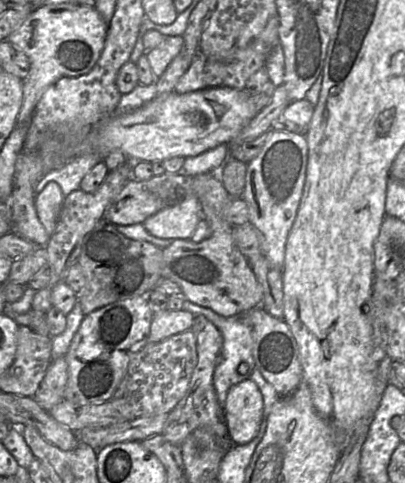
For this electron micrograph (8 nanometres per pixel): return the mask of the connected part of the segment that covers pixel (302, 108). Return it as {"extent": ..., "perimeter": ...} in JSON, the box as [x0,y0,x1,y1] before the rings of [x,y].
{"extent":[271,99,315,134],"perimeter":[[[302,99],[291,102],[273,121],[271,129],[306,134],[315,106]]]}

